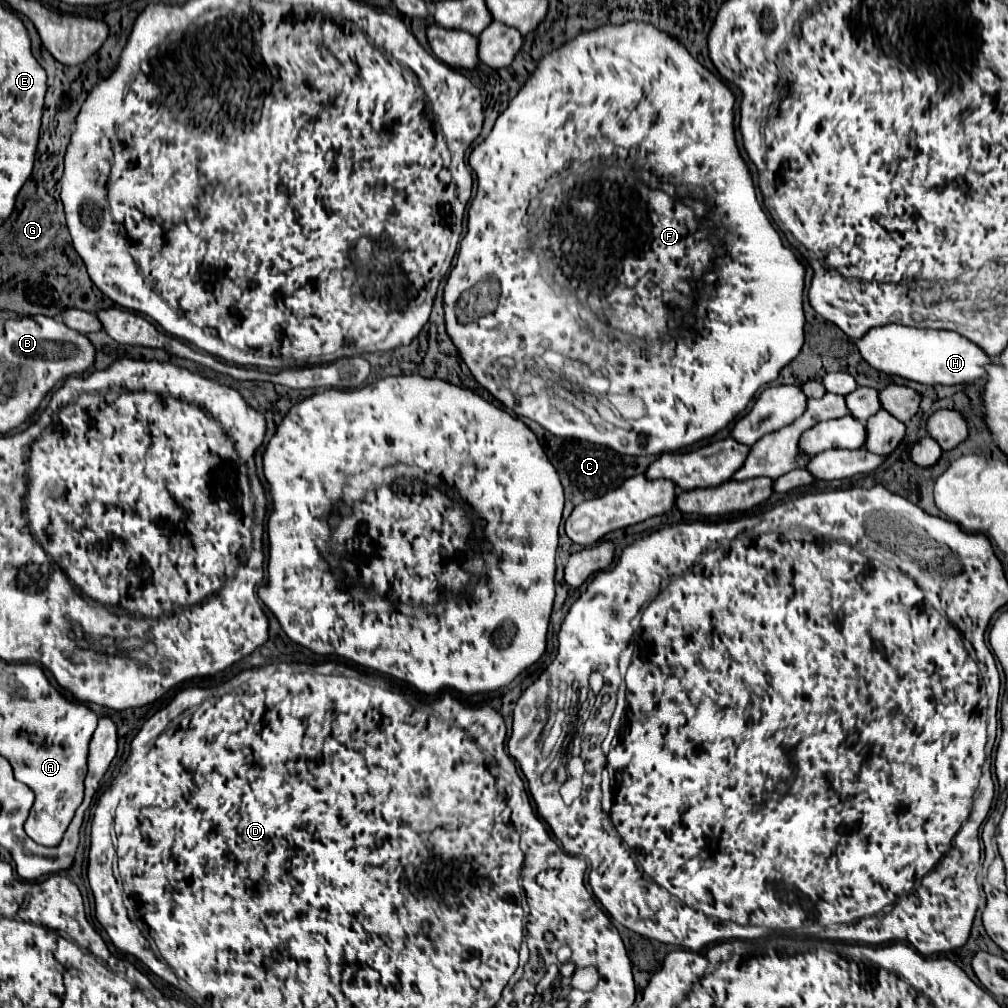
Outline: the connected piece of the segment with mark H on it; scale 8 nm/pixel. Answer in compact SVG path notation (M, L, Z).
M889 324L889 326L879 326L871 328L859 342L857 348L861 356L877 370L893 376L901 376L907 380L915 380L921 384L967 384L975 382L985 376L985 366L993 364L991 356L985 356L985 350L977 344L971 344L971 340L959 336L959 332L953 330L919 330L919 328L909 328L901 324Z

